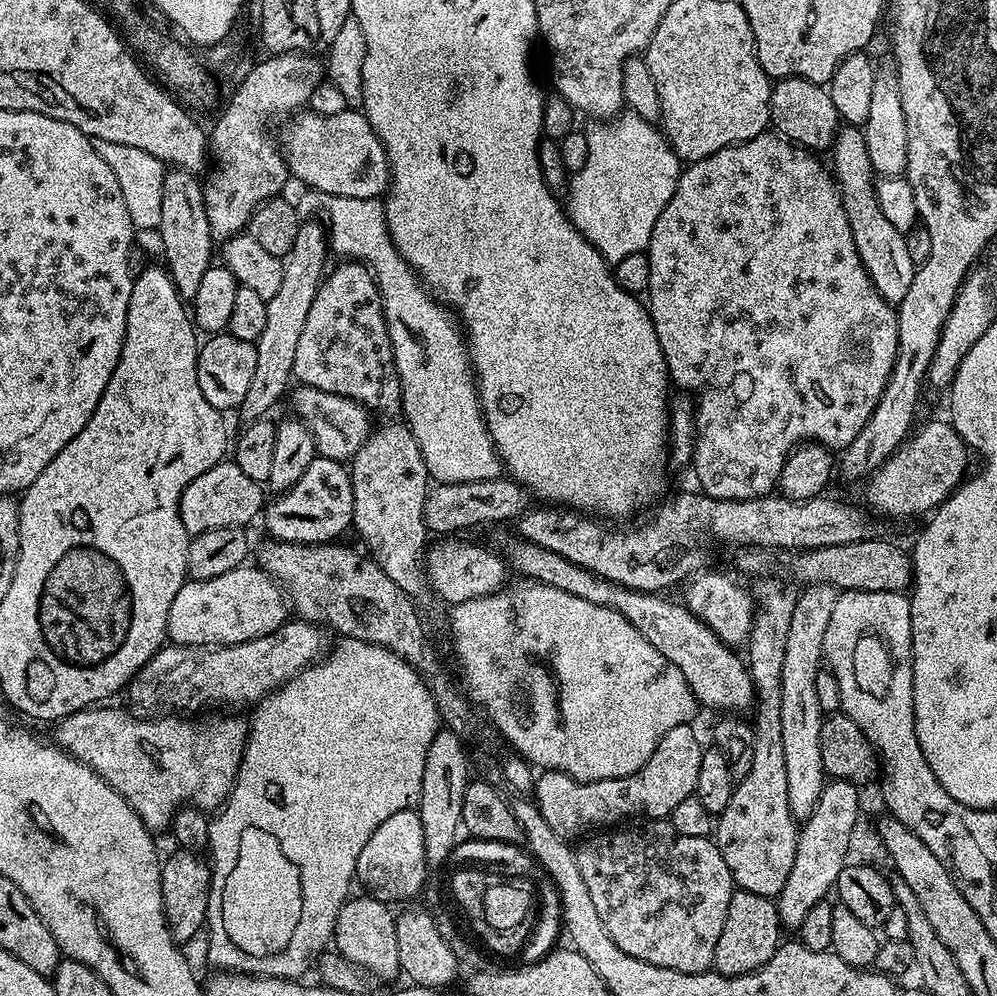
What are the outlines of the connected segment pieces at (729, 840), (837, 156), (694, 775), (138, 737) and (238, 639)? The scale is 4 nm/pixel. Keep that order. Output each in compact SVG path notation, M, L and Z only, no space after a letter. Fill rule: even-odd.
M760 578L755 581L754 596L758 603L754 608L752 633L746 641L746 660L752 673L752 685L756 687L754 763L750 766L750 774L746 774L746 778L739 780L733 787L730 802L726 802L726 810L718 813L714 824L714 839L737 889L776 898L785 886L794 864L798 833L798 822L790 814L790 798L786 796L786 754L782 750L782 658L786 658L786 634L790 630L790 617L794 614L798 592L791 588L793 585L787 579L772 579L776 578Z
M856 126L841 127L831 144L830 154L832 154L830 168L839 188L840 205L846 210L846 218L850 222L850 234L854 238L858 256L866 266L866 274L870 274L878 294L882 294L884 301L898 306L902 298L906 298L906 290L910 290L910 282L914 282L917 265L910 262L910 253L906 251L904 241L905 233L894 230L886 214L882 214L882 206L878 206L876 193L878 176L872 171L870 154L866 154L866 138L863 131Z
M683 724L674 726L674 730L666 730L666 734L658 742L654 754L650 754L650 758L637 772L622 778L576 780L566 772L541 771L535 777L534 799L536 805L542 810L542 818L546 818L547 824L554 829L554 834L563 836L565 840L572 842L575 841L575 836L583 837L595 828L604 830L609 826L631 821L633 818L663 820L671 817L674 806L678 806L678 802L686 802L686 798L693 796L698 786L698 769L702 766L705 745L700 744L694 729L692 724Z
M89 706L87 708L81 708L78 712L71 712L69 716L63 717L55 725L56 737L54 737L55 743L64 751L70 753L75 760L81 760L83 764L89 764L91 768L98 773L102 779L107 782L118 794L122 794L122 798L126 798L126 802L134 809L138 814L138 818L142 818L142 822L149 830L157 830L156 828L167 829L172 823L172 815L175 812L185 806L191 806L194 808L201 808L204 812L209 814L215 813L217 810L224 807L224 803L228 801L228 796L232 792L234 782L238 778L238 770L240 769L240 763L244 757L244 751L248 745L248 729L250 727L249 721L244 720L243 715L240 714L228 714L232 716L208 716L205 720L196 720L200 718L180 718L184 720L152 720L156 718L141 718L139 715L133 714L131 711L123 712L120 708L108 708L112 706Z
M241 566L234 570L226 570L226 574L218 574L218 578L209 580L185 579L184 585L174 594L174 602L170 602L168 615L167 639L173 644L241 644L254 638L268 636L280 629L285 623L286 615L280 608L271 608L268 604L260 604L260 580L262 573L259 567Z

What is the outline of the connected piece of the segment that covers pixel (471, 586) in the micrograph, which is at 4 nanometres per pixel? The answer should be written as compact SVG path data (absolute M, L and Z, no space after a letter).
M448 538L437 548L429 547L426 552L426 575L429 585L437 597L455 606L468 602L470 598L482 598L505 587L510 575L505 561L495 551L487 552L474 544L466 544L462 538Z

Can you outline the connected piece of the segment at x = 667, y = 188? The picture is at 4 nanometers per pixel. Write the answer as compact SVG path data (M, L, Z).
M624 110L593 125L593 128L587 129L586 132L590 146L586 166L582 166L582 170L571 173L568 181L566 211L573 226L601 252L609 265L614 266L622 262L622 258L647 249L650 234L654 234L654 222L658 214L666 210L666 202L670 202L678 186L682 162L676 157L676 151L669 146L668 138L663 131L653 121L642 118L638 114Z

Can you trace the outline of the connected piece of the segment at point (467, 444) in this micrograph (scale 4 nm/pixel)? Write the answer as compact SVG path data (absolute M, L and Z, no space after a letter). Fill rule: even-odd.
M309 196L309 206L324 211L331 251L345 261L367 264L376 278L400 375L402 416L422 450L429 477L437 485L501 479L502 461L480 408L465 333L457 317L436 299L392 245L384 200Z

